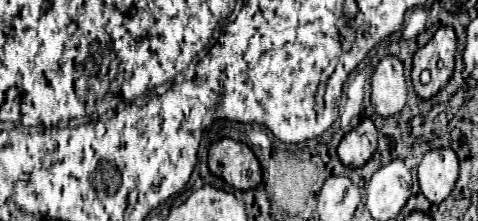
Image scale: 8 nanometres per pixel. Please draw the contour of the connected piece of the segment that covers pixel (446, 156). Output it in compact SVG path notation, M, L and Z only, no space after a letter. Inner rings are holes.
M438 148L424 154L418 166L418 180L422 194L440 204L452 192L458 180L458 156L452 148Z

